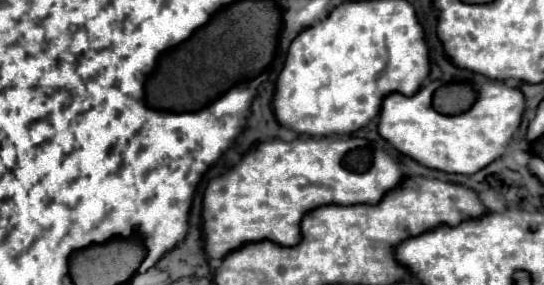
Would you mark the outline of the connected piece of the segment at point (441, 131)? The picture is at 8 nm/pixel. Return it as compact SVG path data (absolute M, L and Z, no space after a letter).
M426 80L411 97L401 93L387 95L381 103L377 131L399 153L429 169L459 175L477 173L505 151L505 145L521 123L525 97L519 89L507 87L505 83L477 83L473 85L477 99L469 111L459 115L441 115L431 107L431 95L439 86L437 80Z

